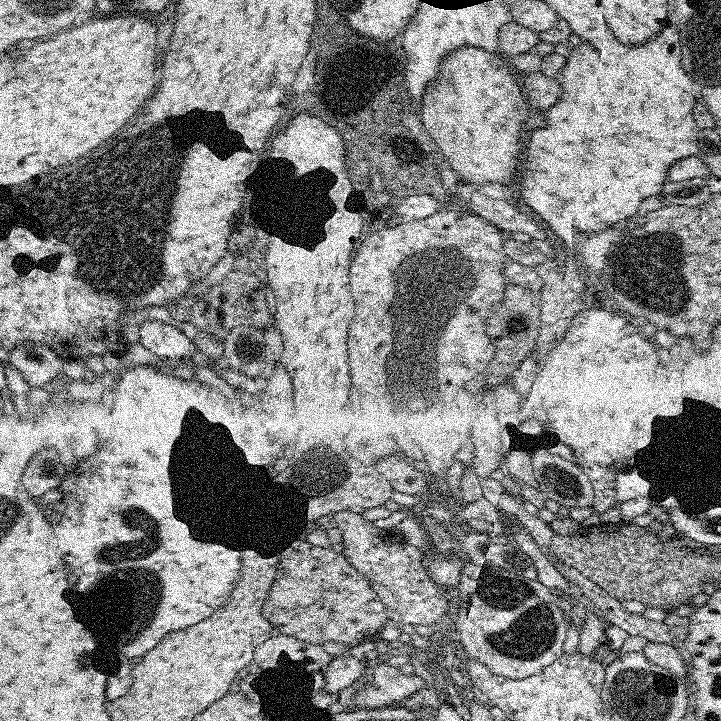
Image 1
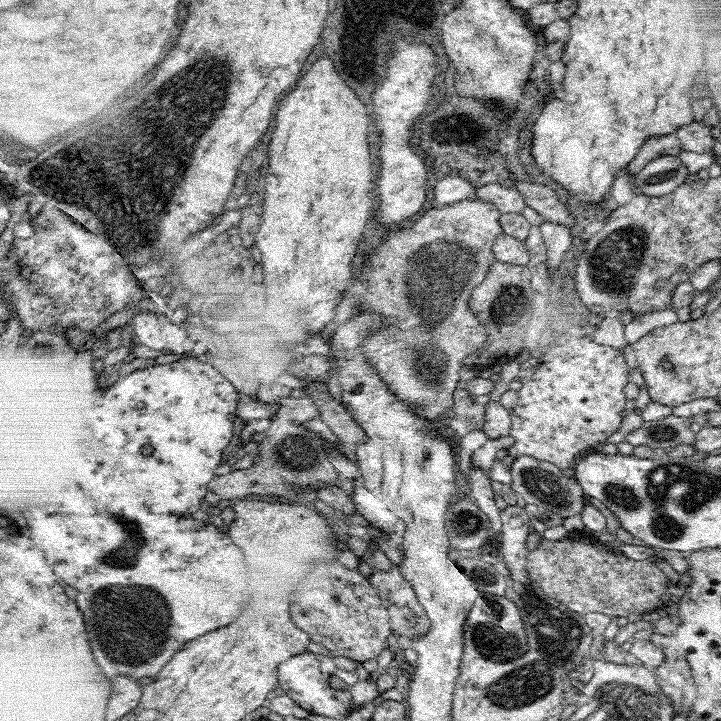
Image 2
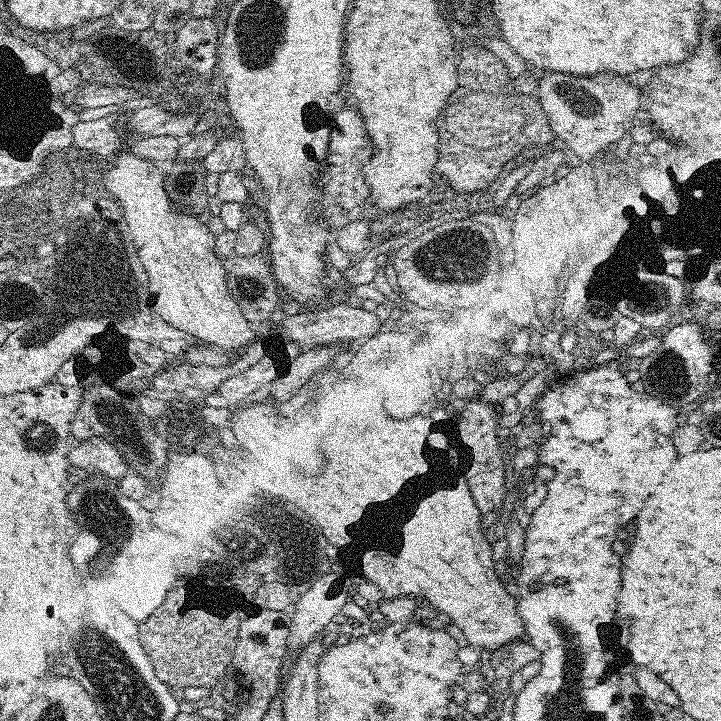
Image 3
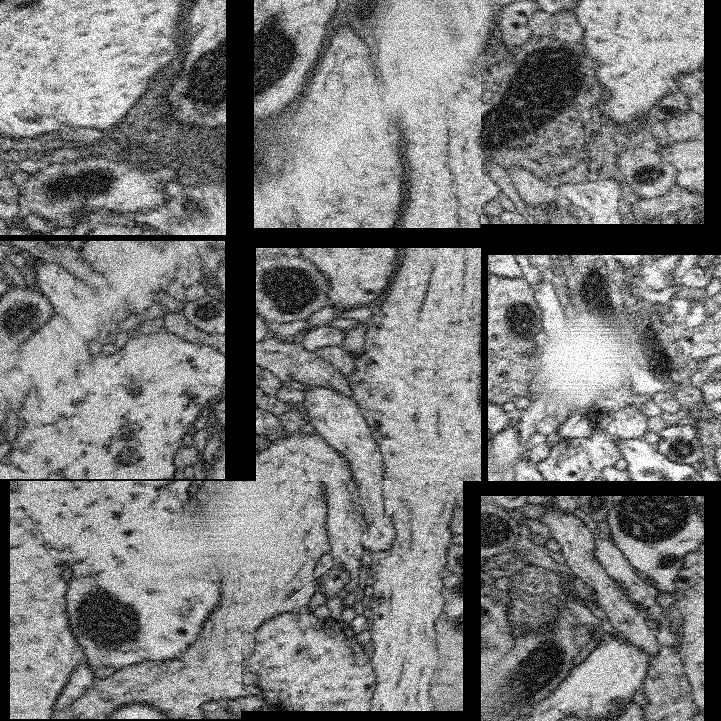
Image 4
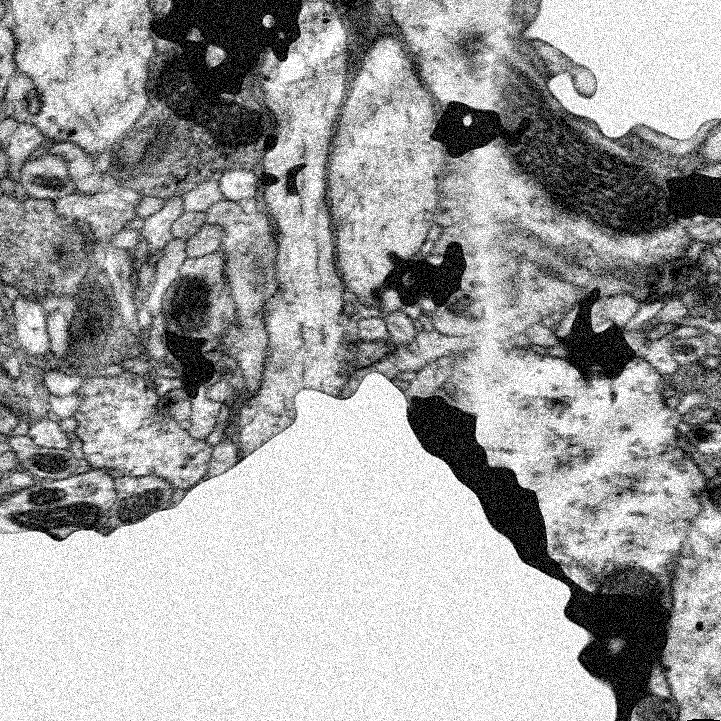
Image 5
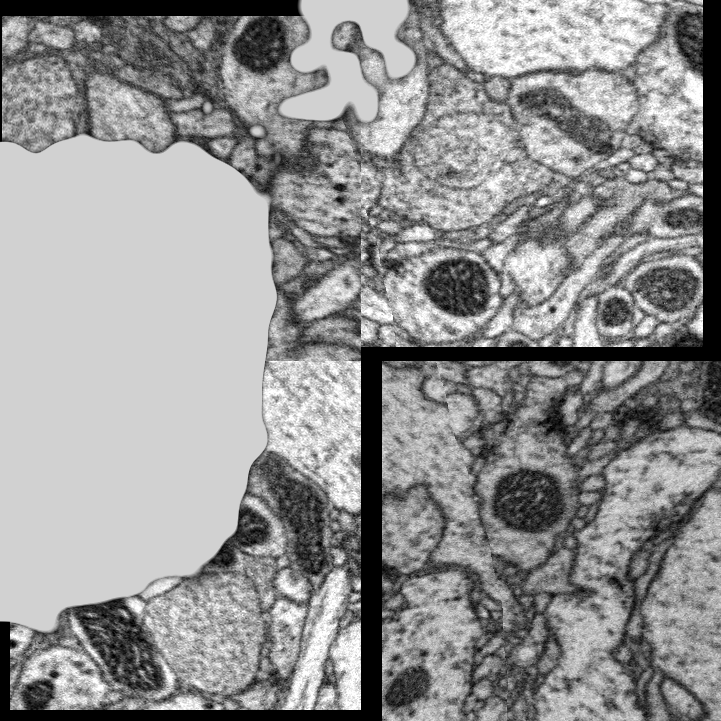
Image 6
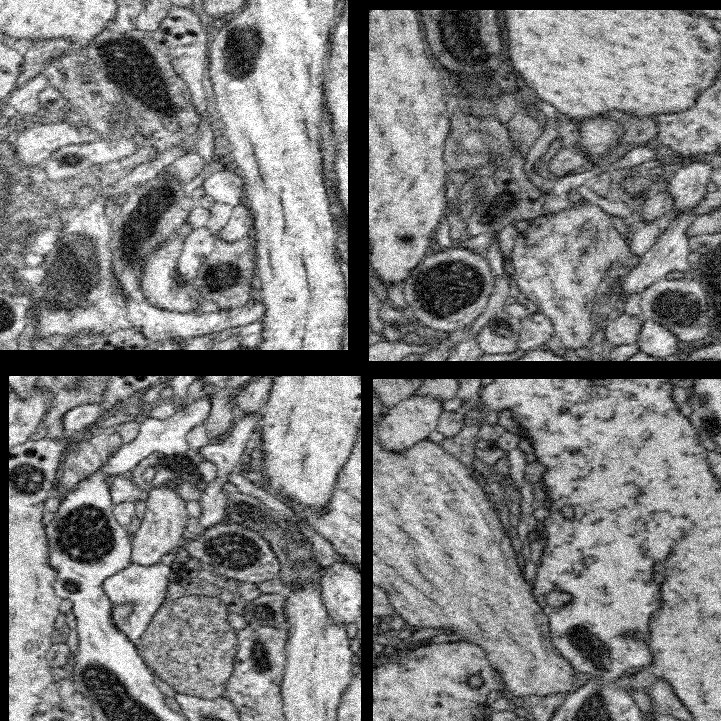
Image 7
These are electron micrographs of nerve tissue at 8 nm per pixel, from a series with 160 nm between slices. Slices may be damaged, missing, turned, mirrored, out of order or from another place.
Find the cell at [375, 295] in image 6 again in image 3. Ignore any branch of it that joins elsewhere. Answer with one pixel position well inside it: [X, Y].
[341, 322]

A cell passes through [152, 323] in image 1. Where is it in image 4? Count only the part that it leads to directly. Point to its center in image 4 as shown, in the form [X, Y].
[72, 299]

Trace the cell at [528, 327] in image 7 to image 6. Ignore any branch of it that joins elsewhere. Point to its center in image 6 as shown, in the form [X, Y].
[536, 321]

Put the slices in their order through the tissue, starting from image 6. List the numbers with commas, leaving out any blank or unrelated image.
6, 3, 7, 4, 5, 2, 1

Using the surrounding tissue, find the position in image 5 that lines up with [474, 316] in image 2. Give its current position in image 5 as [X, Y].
[218, 319]

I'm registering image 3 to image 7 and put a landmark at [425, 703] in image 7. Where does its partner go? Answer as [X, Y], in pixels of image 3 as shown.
[398, 685]

